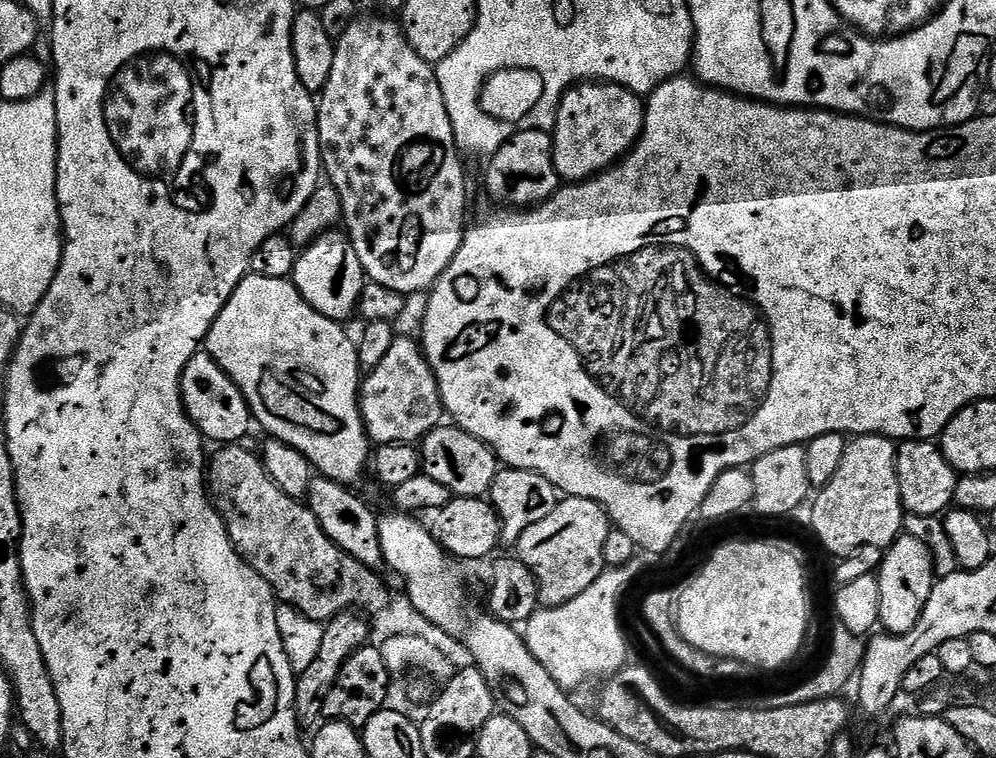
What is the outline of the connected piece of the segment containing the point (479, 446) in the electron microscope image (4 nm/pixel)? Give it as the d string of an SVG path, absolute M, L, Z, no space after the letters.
M455 423L446 424L429 432L419 445L423 475L434 478L434 482L441 486L446 486L446 490L450 490L453 497L487 497L492 491L492 483L498 471L495 452L487 444L474 438L474 434L457 428Z

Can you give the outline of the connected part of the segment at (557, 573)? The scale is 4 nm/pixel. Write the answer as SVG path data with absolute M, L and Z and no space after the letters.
M569 496L561 499L534 526L526 526L520 539L514 545L515 555L534 574L536 589L540 595L540 604L553 608L570 602L582 594L606 571L602 549L606 547L606 538L610 531L608 513L598 502Z

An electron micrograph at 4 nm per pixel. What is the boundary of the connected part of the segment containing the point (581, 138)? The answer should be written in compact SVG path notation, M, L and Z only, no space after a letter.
M581 82L568 89L556 110L556 127L551 133L552 161L564 182L590 180L624 159L644 128L646 104L621 84Z

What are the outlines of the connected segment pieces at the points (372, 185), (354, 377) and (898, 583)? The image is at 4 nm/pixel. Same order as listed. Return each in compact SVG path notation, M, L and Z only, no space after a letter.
M358 18L346 30L346 34L342 34L342 38L335 41L336 49L334 50L334 66L330 69L330 78L326 78L326 86L318 94L318 103L316 105L316 125L318 126L318 142L320 143L320 162L322 165L323 175L326 177L327 183L332 185L337 191L338 198L341 200L341 210L343 212L343 227L346 229L348 241L354 246L354 254L358 254L358 258L364 267L364 275L369 281L383 288L389 288L401 294L407 292L424 292L427 293L435 284L436 279L444 273L450 266L450 262L454 258L454 254L458 254L458 250L464 241L466 231L466 223L464 224L464 211L468 208L468 188L464 185L464 164L461 153L456 147L456 139L454 138L454 126L450 122L450 114L446 110L446 98L442 98L442 86L438 86L438 78L436 77L436 69L429 64L427 60L423 60L410 46L410 42L404 37L404 29L399 23L396 24L392 20L364 20Z
M247 275L240 281L240 285L232 291L232 296L226 302L226 306L218 314L218 318L212 323L212 329L208 332L206 351L217 366L226 373L238 386L248 403L248 409L252 411L252 419L257 425L260 424L268 431L267 435L273 440L281 440L286 446L292 446L298 450L310 463L319 475L325 476L335 484L352 486L360 475L365 475L370 464L370 441L368 431L364 428L364 420L360 416L360 386L362 383L362 369L356 353L357 341L352 340L344 333L343 323L322 318L318 310L314 310L302 298L302 294L296 289L291 279L279 280L278 278L262 278L261 276Z
M902 534L886 549L884 561L880 563L875 577L878 584L879 627L894 636L914 630L914 622L922 618L922 610L932 593L934 573L930 550L926 550L918 538Z

